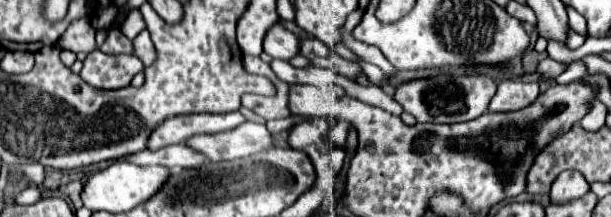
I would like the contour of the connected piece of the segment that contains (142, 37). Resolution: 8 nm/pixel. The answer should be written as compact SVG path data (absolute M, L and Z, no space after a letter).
M144 30L144 32L140 32L134 40L132 40L132 44L134 44L134 56L138 56L142 62L144 62L144 66L150 66L152 62L154 62L154 58L156 58L156 48L152 46L152 40L150 40L150 34Z

